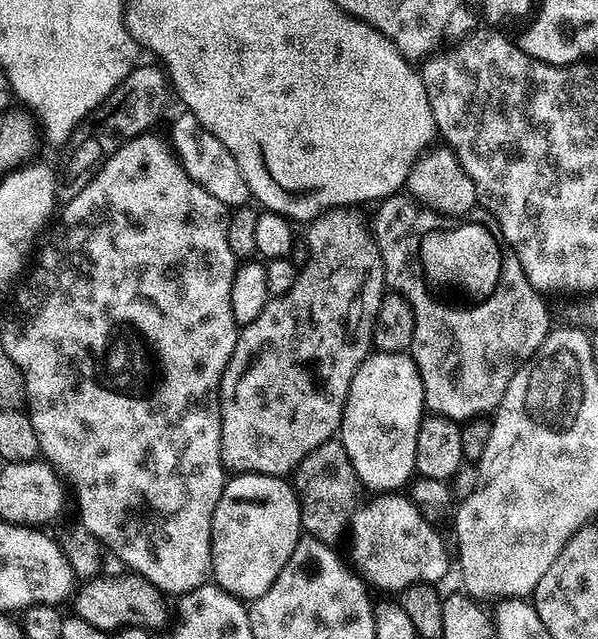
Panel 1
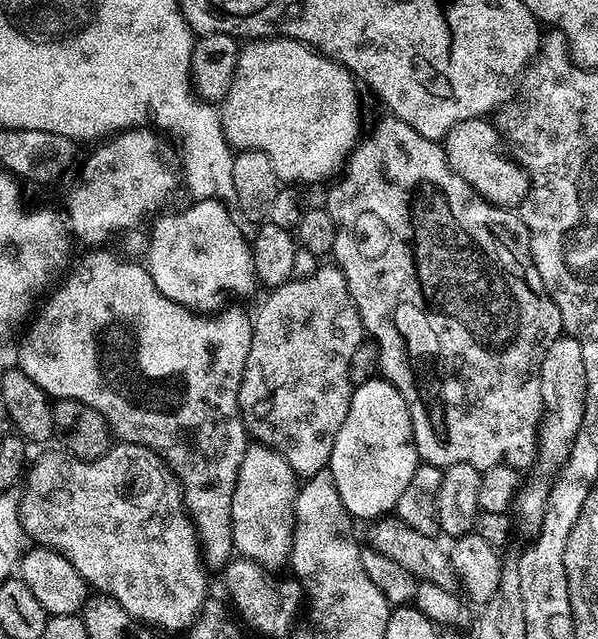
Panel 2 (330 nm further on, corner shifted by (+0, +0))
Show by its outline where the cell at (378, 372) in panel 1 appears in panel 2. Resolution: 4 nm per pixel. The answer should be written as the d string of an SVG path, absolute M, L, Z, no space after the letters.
M373 378L365 384L355 385L346 422L342 422L338 438L334 438L334 450L328 463L334 486L338 486L338 498L342 498L342 506L346 506L348 515L357 521L367 522L387 517L395 509L398 498L402 498L402 490L406 490L417 467L416 443L412 441L412 419L406 398L402 398L394 385L383 378Z

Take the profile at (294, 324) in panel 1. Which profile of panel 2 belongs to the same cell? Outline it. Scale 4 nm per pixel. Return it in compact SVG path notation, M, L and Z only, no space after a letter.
M328 262L325 268L324 265L317 267L310 278L287 280L267 295L256 312L256 320L251 321L250 354L246 358L244 377L238 390L240 417L255 443L282 454L297 477L307 478L328 468L334 438L338 438L338 430L342 430L342 422L346 422L354 387L348 377L350 358L366 339L364 323L350 298L342 270L332 262Z

